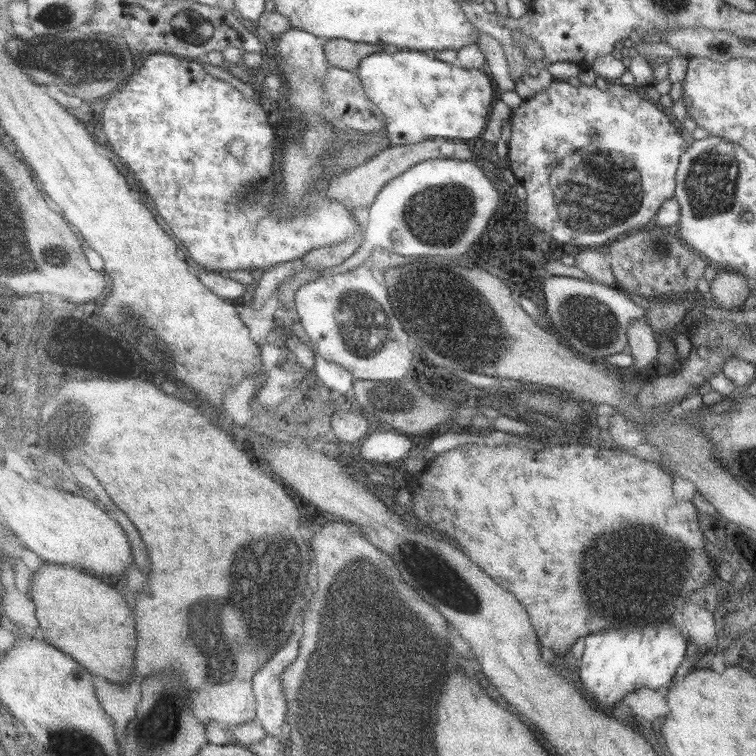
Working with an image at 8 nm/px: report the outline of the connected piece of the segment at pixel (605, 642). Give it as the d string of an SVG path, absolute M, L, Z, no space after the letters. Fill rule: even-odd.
M674 625L629 626L603 630L584 636L584 650L579 662L582 693L596 706L622 703L627 692L648 688L661 690L669 686L677 666L683 662L687 639Z

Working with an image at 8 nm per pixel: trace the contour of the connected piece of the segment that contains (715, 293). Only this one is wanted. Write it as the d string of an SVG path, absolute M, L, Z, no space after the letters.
M717 270L710 282L713 301L721 310L737 311L742 309L745 298L750 294L747 277L739 271Z

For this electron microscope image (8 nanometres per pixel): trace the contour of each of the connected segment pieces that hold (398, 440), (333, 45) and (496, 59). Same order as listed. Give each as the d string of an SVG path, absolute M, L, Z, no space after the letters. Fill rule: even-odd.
M391 429L388 432L377 432L369 435L363 442L363 458L365 461L374 464L386 462L388 464L401 463L409 457L415 442L413 436L402 434Z
M330 38L323 40L326 56L329 64L345 70L356 72L360 68L361 61L369 54L383 52L383 44L363 44L363 42L349 42L342 38Z
M479 33L476 43L479 45L479 48L485 52L485 60L488 66L487 70L491 73L491 78L493 78L493 82L495 82L498 91L513 91L515 89L514 81L511 80L507 60L505 54L503 54L501 45L494 37L485 33Z

